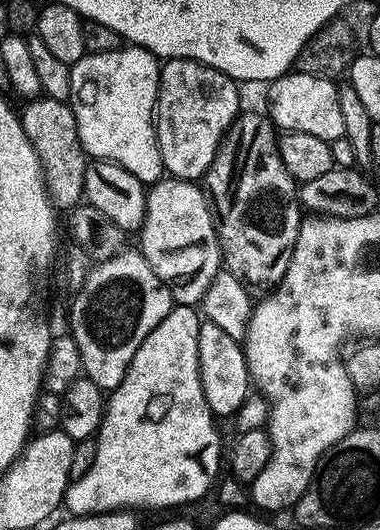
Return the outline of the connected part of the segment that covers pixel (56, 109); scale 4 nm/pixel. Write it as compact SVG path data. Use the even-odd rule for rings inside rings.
M37 98L23 105L22 123L24 133L34 146L38 156L40 170L44 180L44 189L52 202L53 209L71 210L84 200L84 179L89 161L78 138L76 119L72 113L71 103L62 100Z

